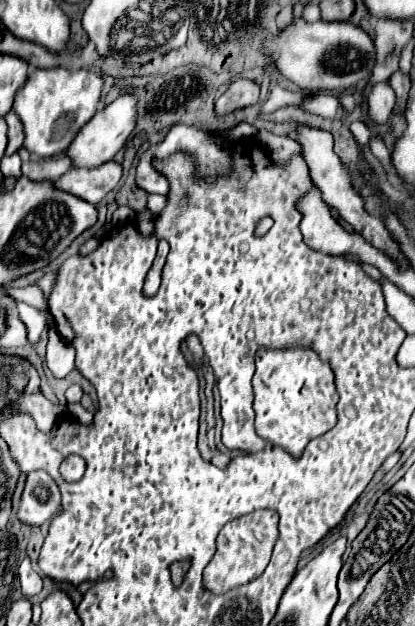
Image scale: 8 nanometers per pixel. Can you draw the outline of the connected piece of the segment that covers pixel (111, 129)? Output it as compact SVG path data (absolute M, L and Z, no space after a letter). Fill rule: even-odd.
M124 95L124 97L118 97L114 103L96 111L96 115L80 129L80 133L74 137L72 145L66 149L66 155L70 157L74 169L80 169L80 167L94 169L94 167L100 167L102 163L114 159L114 155L124 147L128 135L134 131L134 125L138 119L136 103L138 103L136 97Z

